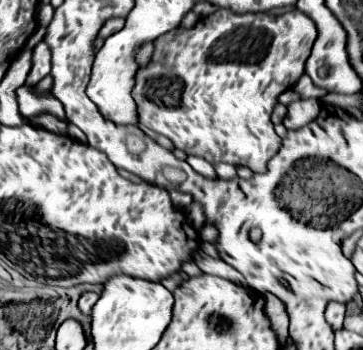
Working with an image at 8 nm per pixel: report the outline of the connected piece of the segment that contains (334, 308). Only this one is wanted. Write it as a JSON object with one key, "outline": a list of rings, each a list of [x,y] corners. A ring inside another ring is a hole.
{"outline":[[[329,302],[325,308],[325,320],[331,324],[333,330],[343,328],[343,318],[345,318],[345,304],[341,302]]]}

